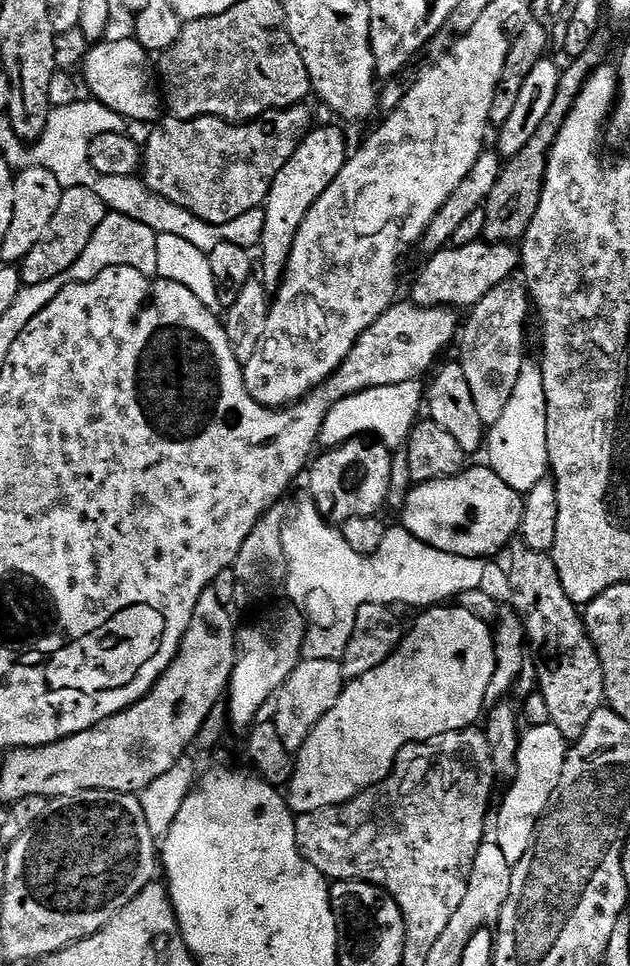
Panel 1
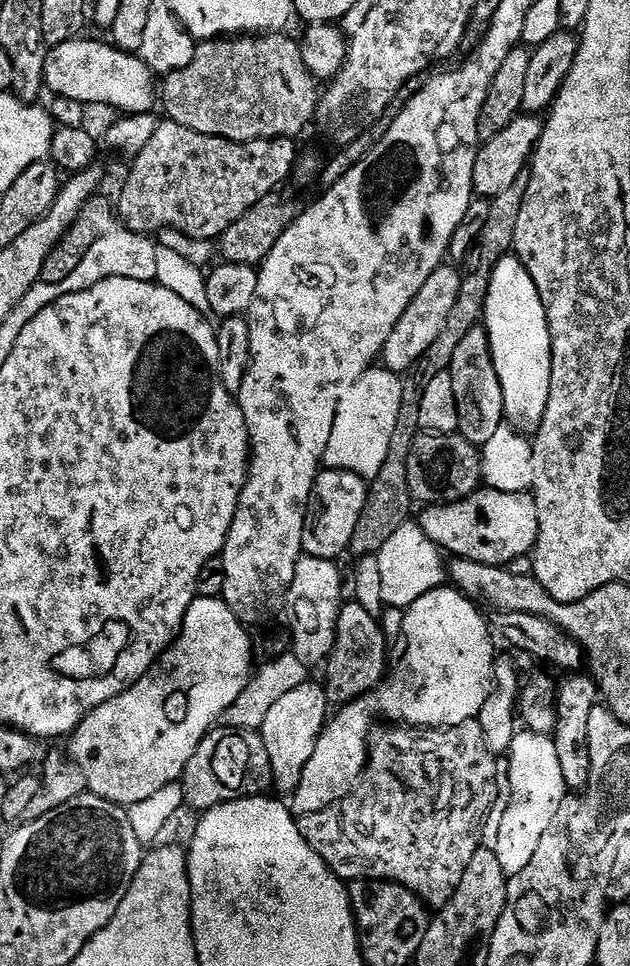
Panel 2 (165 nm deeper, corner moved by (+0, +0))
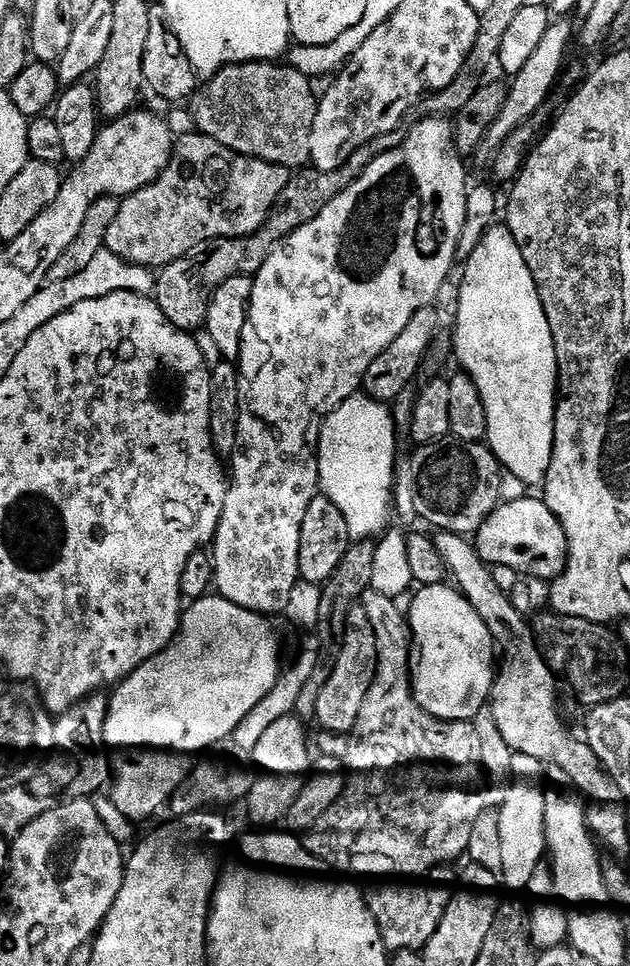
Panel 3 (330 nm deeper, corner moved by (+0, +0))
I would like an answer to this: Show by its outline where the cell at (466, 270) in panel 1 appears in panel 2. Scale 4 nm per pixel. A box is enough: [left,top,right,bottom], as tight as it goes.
[382,266,460,374]

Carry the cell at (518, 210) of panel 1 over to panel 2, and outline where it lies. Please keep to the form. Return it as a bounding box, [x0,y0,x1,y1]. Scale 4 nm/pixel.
[352,175,527,557]

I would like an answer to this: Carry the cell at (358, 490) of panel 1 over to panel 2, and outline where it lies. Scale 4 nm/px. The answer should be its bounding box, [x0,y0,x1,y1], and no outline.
[302,467,369,562]

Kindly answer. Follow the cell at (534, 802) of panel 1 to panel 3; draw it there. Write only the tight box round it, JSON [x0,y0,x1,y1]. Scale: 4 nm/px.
[499,753,548,890]

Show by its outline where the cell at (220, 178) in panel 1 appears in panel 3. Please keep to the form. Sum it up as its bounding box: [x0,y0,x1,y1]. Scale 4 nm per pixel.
[104,130,290,270]

